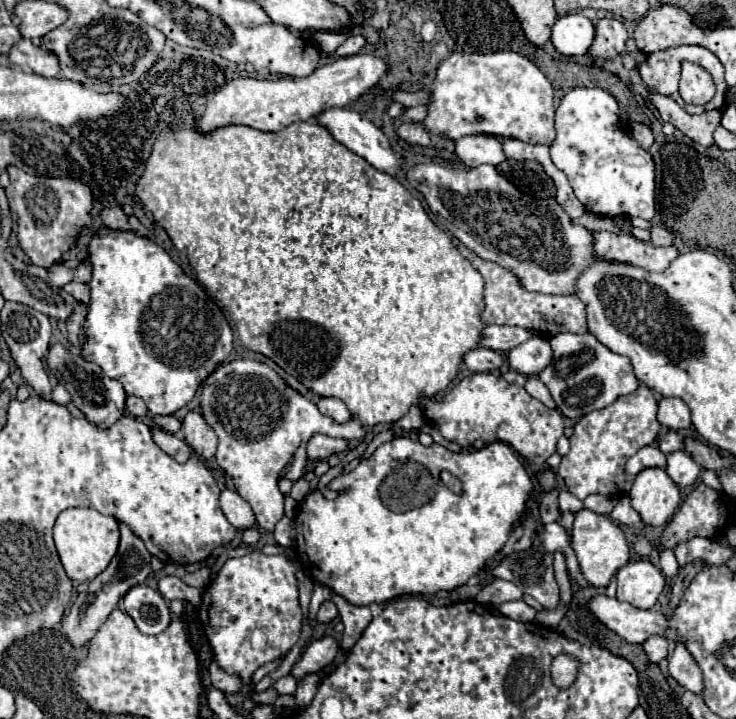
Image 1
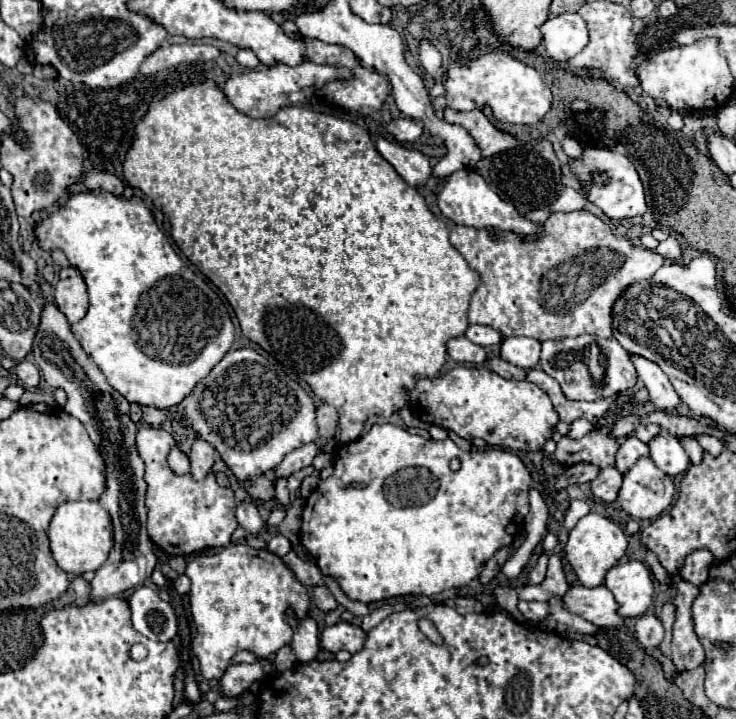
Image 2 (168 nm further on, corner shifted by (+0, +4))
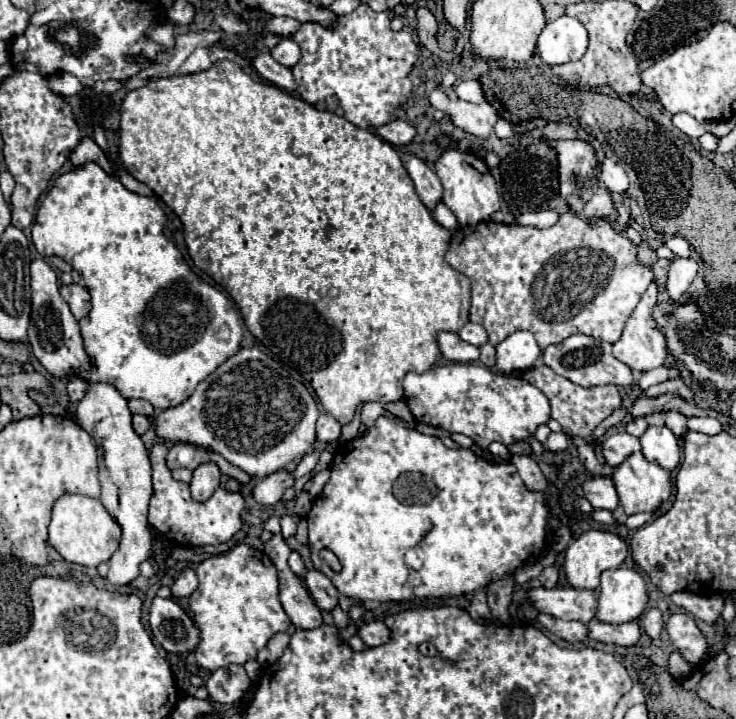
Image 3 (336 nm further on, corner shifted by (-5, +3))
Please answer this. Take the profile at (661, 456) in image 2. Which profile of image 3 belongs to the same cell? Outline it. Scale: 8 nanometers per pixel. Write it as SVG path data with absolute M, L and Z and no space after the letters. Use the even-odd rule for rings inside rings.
M648 425L648 429L640 435L642 455L658 463L660 467L672 471L680 463L680 445L676 435L666 425Z

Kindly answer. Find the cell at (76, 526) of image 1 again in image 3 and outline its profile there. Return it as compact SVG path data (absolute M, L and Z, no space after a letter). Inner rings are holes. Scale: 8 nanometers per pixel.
M64 493L52 505L48 541L68 563L76 563L82 567L98 567L100 563L106 563L118 549L120 525L114 521L114 517L104 509L104 505L98 499L84 497L78 493Z

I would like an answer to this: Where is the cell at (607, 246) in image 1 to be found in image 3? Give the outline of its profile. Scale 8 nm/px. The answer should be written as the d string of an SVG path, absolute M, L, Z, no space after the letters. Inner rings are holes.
M572 211L562 213L558 223L548 229L494 221L460 227L454 231L444 259L450 267L464 273L472 281L468 319L486 329L490 345L498 345L506 339L506 335L520 329L530 331L540 349L562 343L572 333L584 333L600 341L616 343L630 311L634 311L642 291L646 291L650 279L654 279L654 273L636 257L636 245L630 243L630 239L620 235L608 221L590 225L586 219L578 219Z

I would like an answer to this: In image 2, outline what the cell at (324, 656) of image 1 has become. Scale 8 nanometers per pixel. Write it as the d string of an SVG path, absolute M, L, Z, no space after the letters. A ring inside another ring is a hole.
M337 622L335 626L329 626L321 632L321 648L331 654L337 654L339 650L355 654L357 650L361 650L363 642L365 642L365 632L349 622Z

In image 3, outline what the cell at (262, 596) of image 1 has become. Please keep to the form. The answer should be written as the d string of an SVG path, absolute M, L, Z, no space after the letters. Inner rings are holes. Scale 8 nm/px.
M240 543L224 555L204 559L198 565L196 573L198 573L200 585L190 595L190 611L194 615L194 621L200 627L200 635L202 635L202 643L194 651L200 667L204 667L208 671L216 671L218 667L226 667L232 663L244 665L246 661L254 661L256 653L268 643L268 639L274 633L288 629L290 619L284 613L280 599L278 599L278 573L276 573L274 563L270 563L270 557L264 551L258 551L246 543Z

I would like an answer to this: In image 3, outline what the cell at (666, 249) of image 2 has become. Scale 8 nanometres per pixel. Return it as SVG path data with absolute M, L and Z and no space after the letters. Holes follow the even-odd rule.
M678 257L674 263L670 263L666 293L674 303L678 303L680 297L686 293L688 285L694 281L696 273L698 273L698 265L694 259Z

